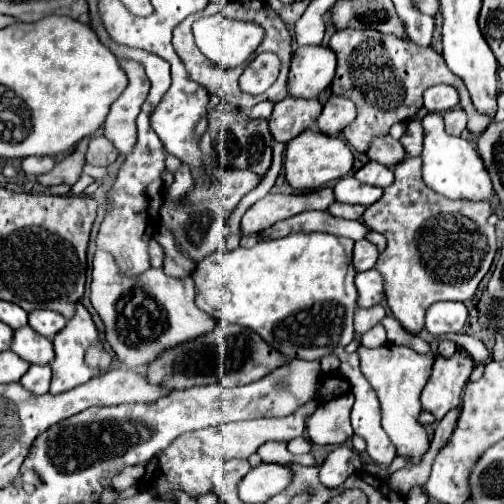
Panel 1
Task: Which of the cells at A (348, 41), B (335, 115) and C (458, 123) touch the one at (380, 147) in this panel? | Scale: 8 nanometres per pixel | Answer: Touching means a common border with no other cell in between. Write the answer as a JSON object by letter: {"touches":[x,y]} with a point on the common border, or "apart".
{"A":{"touches":[373,138]},"B":"apart","C":"apart"}

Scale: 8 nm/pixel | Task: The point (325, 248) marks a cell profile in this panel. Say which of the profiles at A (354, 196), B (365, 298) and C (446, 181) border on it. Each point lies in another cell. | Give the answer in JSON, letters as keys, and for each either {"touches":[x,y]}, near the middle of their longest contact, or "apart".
{"A":"apart","B":{"touches":[355,289]},"C":"apart"}

